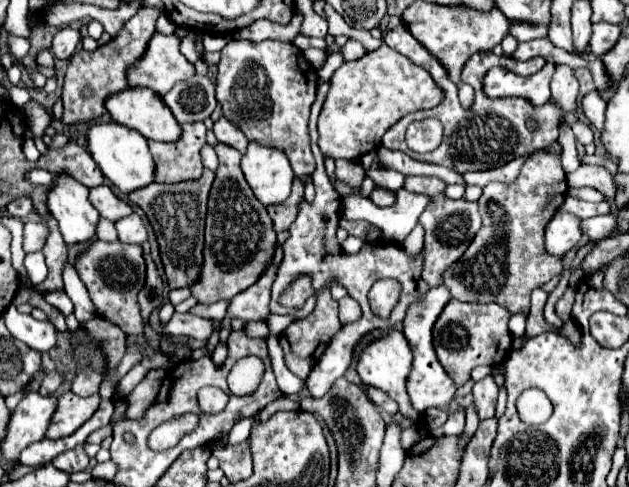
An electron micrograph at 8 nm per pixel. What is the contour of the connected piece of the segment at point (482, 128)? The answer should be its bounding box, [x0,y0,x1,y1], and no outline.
[382,24,560,174]

